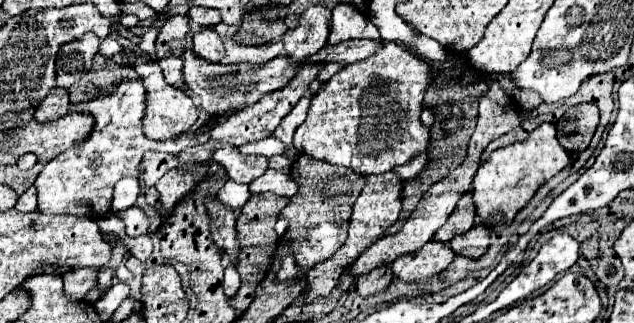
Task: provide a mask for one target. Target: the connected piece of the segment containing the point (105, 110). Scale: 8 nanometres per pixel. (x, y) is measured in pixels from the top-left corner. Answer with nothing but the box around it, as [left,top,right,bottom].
[35,70,211,218]

